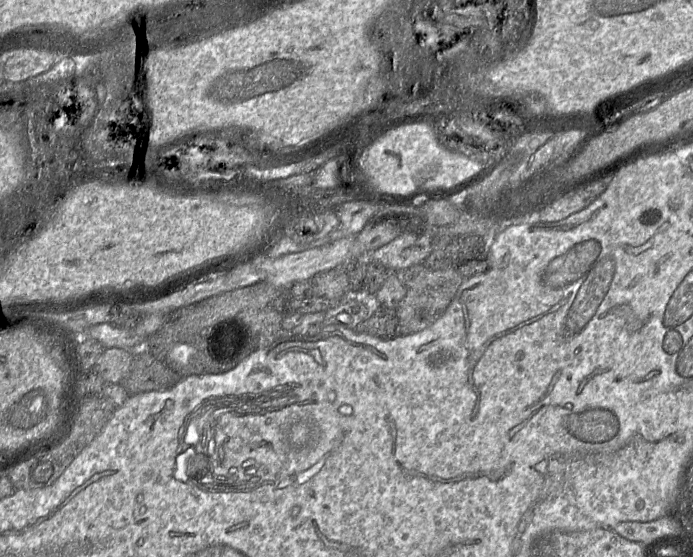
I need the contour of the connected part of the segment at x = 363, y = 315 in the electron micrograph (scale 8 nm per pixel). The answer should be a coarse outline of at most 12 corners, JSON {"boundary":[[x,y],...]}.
{"boundary":[[350,293],[323,323],[355,330],[377,308],[375,295]]}

